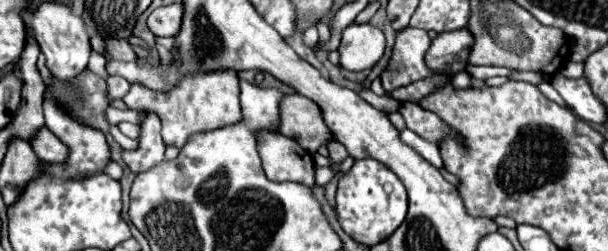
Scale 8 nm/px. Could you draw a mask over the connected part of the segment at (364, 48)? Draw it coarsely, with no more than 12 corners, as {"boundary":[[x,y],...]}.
{"boundary":[[371,24],[343,30],[341,66],[373,68],[385,54],[385,34]]}

